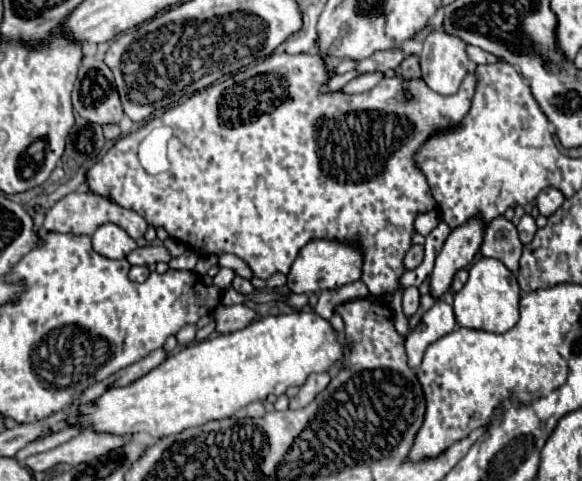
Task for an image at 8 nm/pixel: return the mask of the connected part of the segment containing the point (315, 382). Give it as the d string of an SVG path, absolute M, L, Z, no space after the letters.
M312 373L306 379L306 383L300 387L300 391L290 399L290 409L302 409L308 403L312 403L314 397L328 387L328 383L330 383L328 373Z

